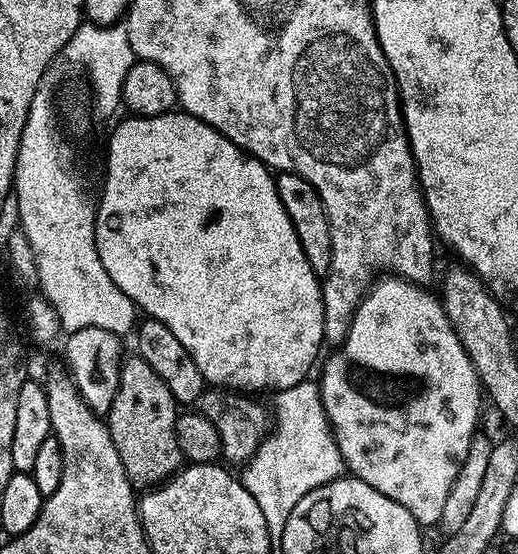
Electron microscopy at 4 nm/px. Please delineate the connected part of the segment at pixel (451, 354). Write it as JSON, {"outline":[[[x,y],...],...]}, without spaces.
{"outline":[[[378,277],[370,285],[356,312],[353,313],[349,331],[341,341],[339,349],[326,360],[325,367],[321,370],[321,378],[319,377],[319,385],[323,408],[327,412],[329,426],[339,444],[339,452],[345,461],[346,471],[352,477],[363,480],[363,484],[371,484],[371,488],[383,492],[383,496],[391,496],[395,504],[403,504],[403,508],[407,508],[407,512],[415,516],[415,520],[422,528],[435,525],[444,516],[445,509],[449,506],[449,493],[452,492],[453,485],[456,484],[457,477],[460,476],[461,469],[469,458],[469,449],[473,446],[473,433],[477,430],[477,417],[481,414],[481,398],[483,402],[483,387],[480,378],[477,377],[477,370],[473,367],[469,353],[463,348],[451,320],[447,320],[445,305],[440,297],[434,291],[432,294],[424,285],[408,282],[406,278]]]}

